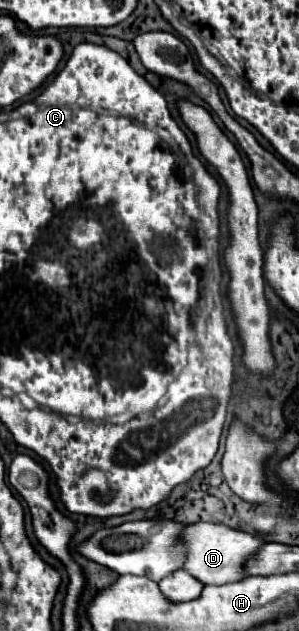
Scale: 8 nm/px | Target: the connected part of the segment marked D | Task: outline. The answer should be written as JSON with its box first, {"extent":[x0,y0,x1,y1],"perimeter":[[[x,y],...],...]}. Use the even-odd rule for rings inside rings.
{"extent":[179,522,263,584],"perimeter":[[[197,522],[183,528],[179,534],[179,542],[185,546],[185,562],[181,568],[203,584],[229,584],[243,580],[245,576],[241,576],[241,560],[249,556],[253,548],[259,548],[263,544],[263,540],[259,540],[257,536],[207,522]]]}

